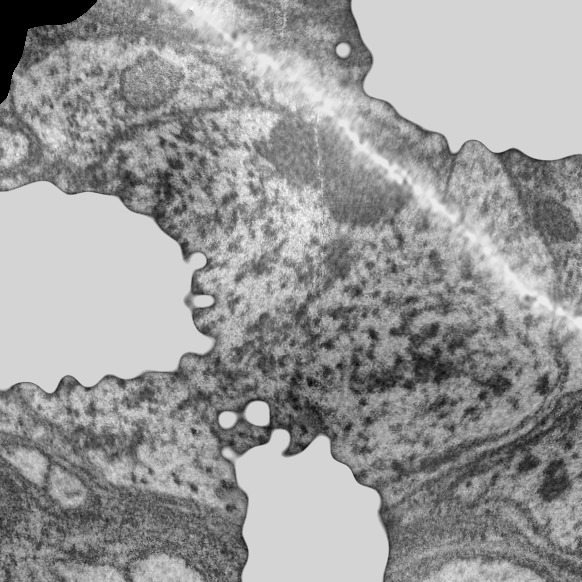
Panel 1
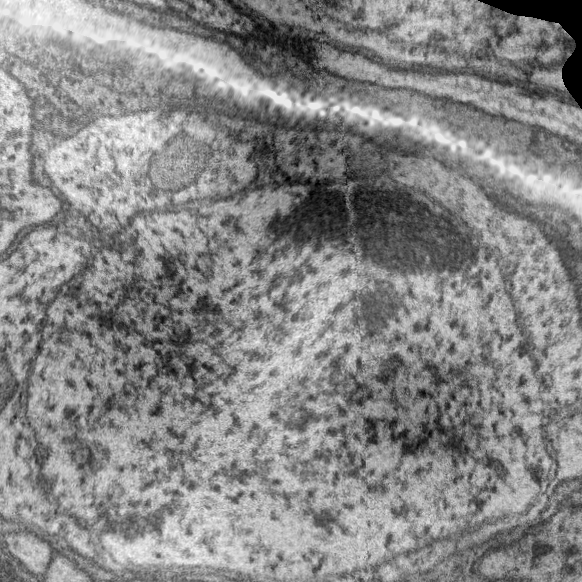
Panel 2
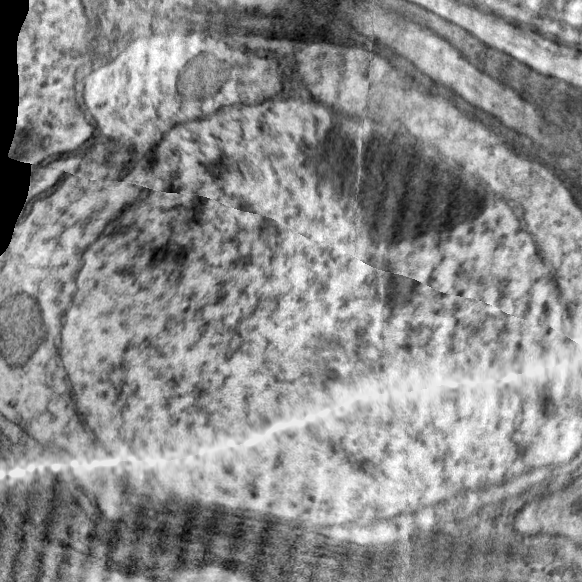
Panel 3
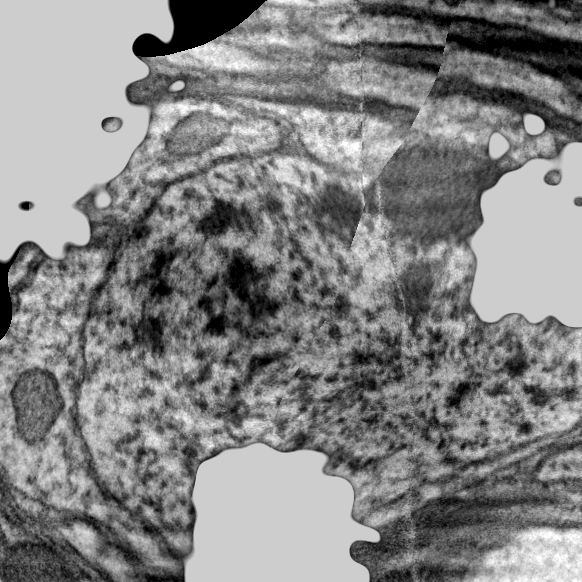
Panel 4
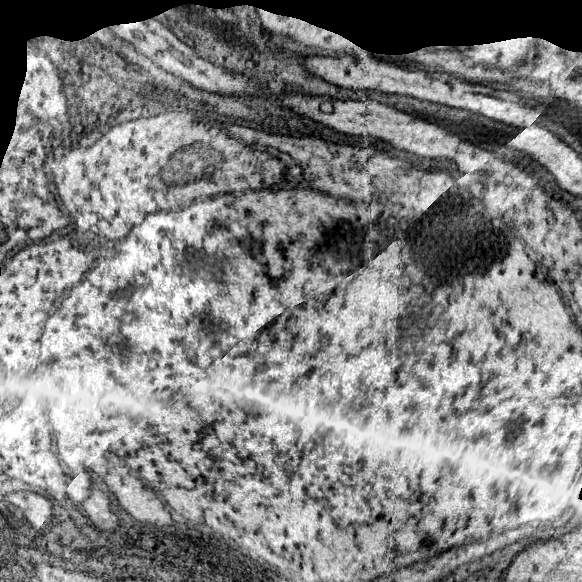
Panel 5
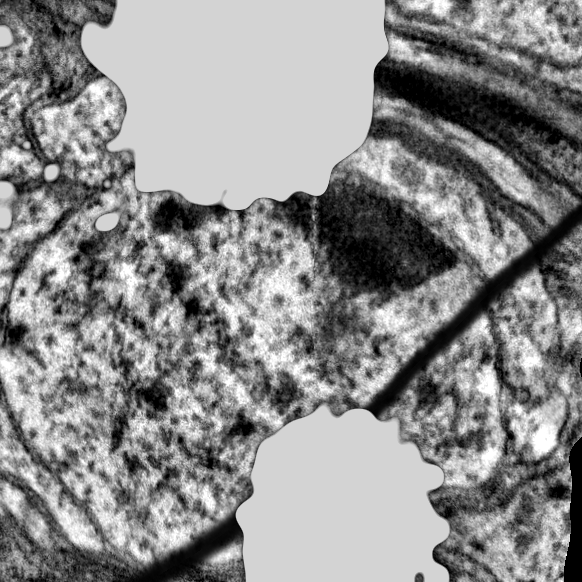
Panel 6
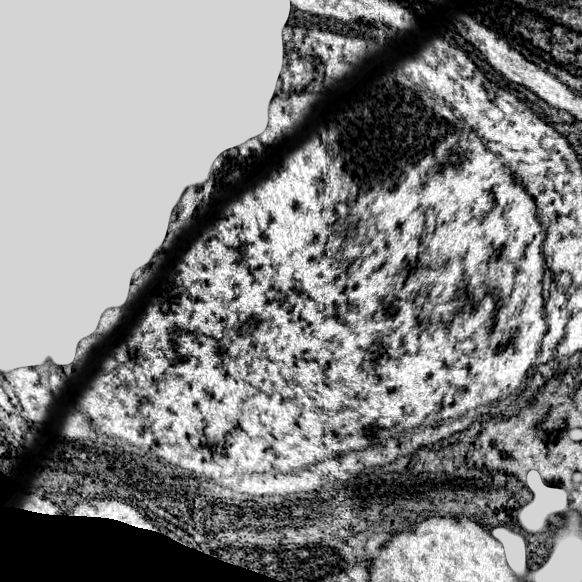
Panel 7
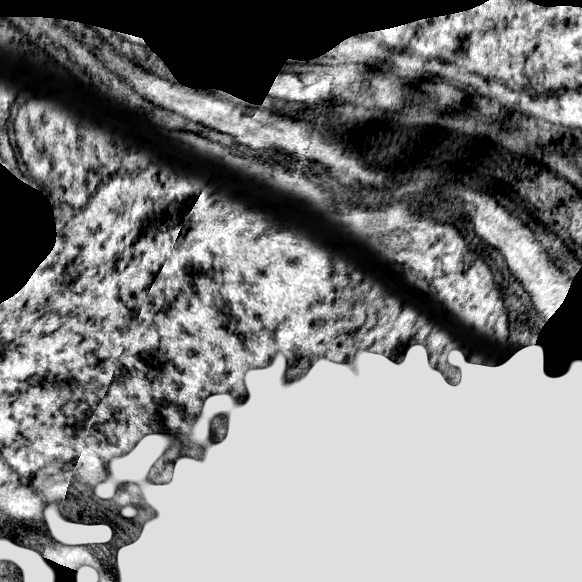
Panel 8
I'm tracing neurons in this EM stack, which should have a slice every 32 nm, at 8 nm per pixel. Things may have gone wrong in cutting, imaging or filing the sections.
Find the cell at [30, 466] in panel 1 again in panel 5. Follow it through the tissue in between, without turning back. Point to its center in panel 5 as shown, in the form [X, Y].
[39, 511]

